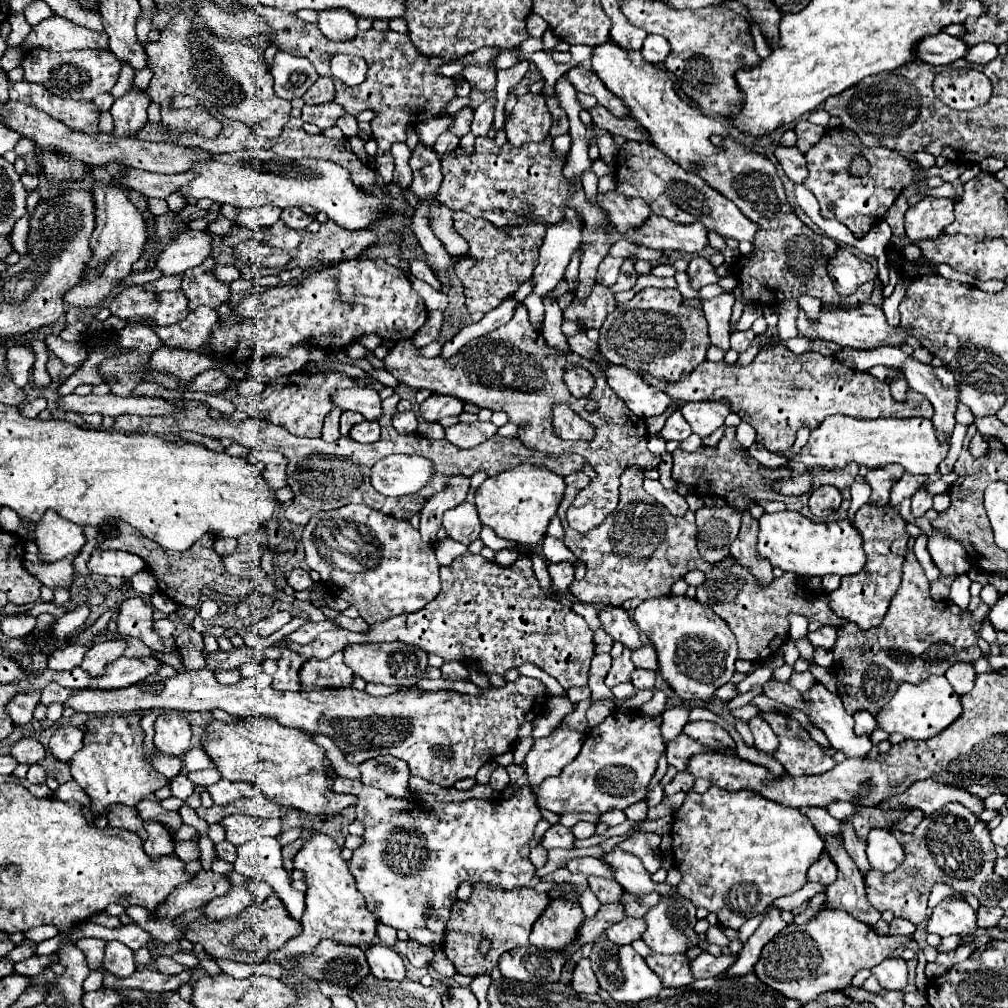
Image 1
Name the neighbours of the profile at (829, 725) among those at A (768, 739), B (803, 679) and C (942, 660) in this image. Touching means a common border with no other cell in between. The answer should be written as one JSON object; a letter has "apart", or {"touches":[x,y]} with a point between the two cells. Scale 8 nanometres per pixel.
{"A":"apart","B":{"touches":[810,687]},"C":{"touches":[843,704]}}

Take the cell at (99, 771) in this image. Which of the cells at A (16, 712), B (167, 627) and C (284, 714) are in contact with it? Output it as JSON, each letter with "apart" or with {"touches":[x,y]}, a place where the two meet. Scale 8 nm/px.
{"A":"apart","B":"apart","C":{"touches":[122,713]}}

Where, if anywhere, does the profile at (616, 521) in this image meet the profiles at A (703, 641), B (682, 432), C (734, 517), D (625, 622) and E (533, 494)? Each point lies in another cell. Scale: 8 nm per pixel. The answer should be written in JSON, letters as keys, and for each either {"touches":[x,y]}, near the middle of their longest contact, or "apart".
{"A":{"touches":[655,597]},"B":"apart","C":{"touches":[697,547]},"D":{"touches":[613,606]},"E":{"touches":[563,496]}}

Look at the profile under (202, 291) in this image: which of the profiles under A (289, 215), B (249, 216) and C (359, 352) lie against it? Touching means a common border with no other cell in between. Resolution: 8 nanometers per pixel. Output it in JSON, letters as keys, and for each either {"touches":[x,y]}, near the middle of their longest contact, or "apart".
{"A":"apart","B":"apart","C":"apart"}

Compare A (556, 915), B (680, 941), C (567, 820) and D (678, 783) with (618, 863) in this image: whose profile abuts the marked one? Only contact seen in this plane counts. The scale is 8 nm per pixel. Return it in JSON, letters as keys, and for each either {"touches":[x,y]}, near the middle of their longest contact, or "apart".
{"A":"apart","B":{"touches":[668,895]},"C":"apart","D":"apart"}

